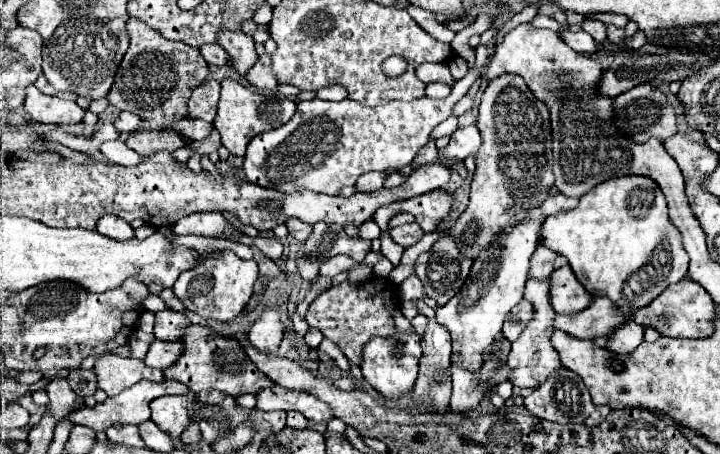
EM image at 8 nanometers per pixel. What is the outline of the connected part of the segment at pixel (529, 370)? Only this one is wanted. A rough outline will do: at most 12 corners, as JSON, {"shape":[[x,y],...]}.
{"shape":[[549,277],[529,279],[523,297],[535,315],[513,341],[517,387],[535,389],[561,367],[549,335],[557,315]]}

